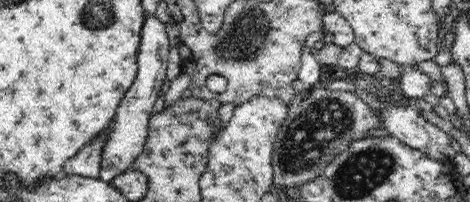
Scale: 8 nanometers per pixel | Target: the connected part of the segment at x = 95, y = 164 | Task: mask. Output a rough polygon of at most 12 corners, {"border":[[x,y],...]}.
{"border":[[110,126],[66,160],[64,173],[97,179]]}

